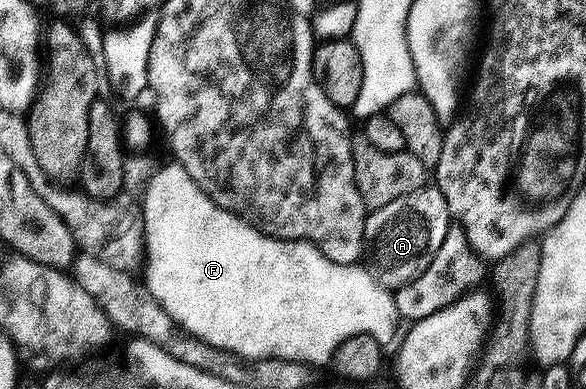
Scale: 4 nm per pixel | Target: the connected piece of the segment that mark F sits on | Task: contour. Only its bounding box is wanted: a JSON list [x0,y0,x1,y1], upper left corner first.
[149,170,392,357]

